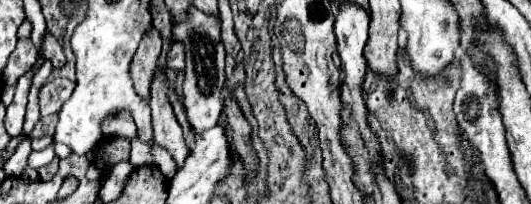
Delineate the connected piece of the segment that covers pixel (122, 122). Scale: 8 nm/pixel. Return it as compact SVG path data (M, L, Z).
M121 110L114 115L108 115L102 121L102 133L106 137L128 137L128 139L132 139L136 135L136 125L129 111Z

